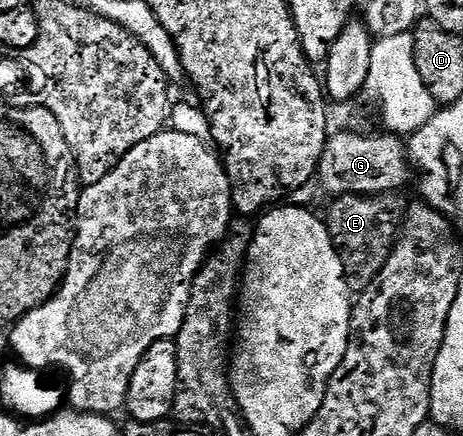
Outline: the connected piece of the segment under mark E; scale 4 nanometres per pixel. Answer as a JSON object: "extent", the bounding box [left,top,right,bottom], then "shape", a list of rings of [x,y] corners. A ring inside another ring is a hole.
{"extent":[325,194,405,290],"shape":[[[395,194],[382,196],[341,196],[330,201],[331,209],[325,215],[325,223],[331,242],[343,263],[347,285],[352,290],[370,286],[385,266],[391,249],[401,231],[405,219],[405,204]]]}

